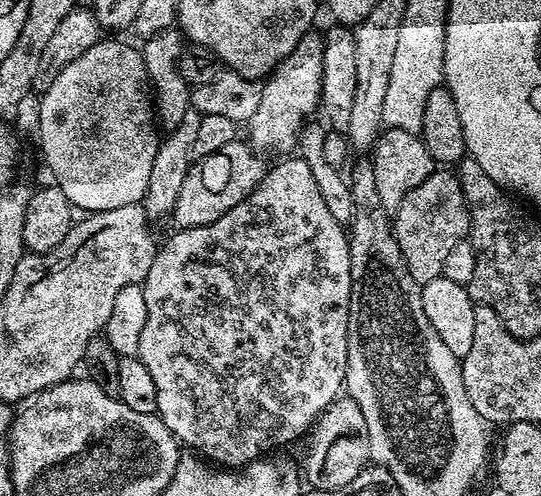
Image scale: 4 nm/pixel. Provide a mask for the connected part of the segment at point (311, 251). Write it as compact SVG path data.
M283 158L279 165L268 167L267 172L263 175L263 180L253 190L253 194L249 194L249 198L242 200L237 206L233 206L233 210L229 210L229 214L225 214L221 218L217 218L217 222L213 222L209 226L197 226L196 228L184 228L182 230L172 231L172 236L168 238L167 245L160 247L153 258L153 266L149 266L149 274L143 280L143 293L145 294L145 330L141 330L141 346L139 347L138 358L141 362L145 362L145 367L149 369L149 375L153 377L153 382L157 386L157 415L159 419L165 422L165 426L179 441L180 445L189 447L194 450L200 457L206 458L208 461L214 462L219 466L226 466L228 469L234 470L243 467L244 464L251 464L255 460L266 457L270 448L275 448L278 444L287 444L290 440L295 440L299 435L306 433L308 429L314 425L319 419L324 408L333 403L334 400L344 391L345 381L347 379L347 335L349 334L349 314L351 313L351 255L349 254L349 236L345 231L344 225L337 222L337 218L333 218L333 214L329 214L329 206L325 206L325 202L321 198L321 190L317 190L317 182L313 178L313 170L309 170L308 164L304 160L298 158Z

